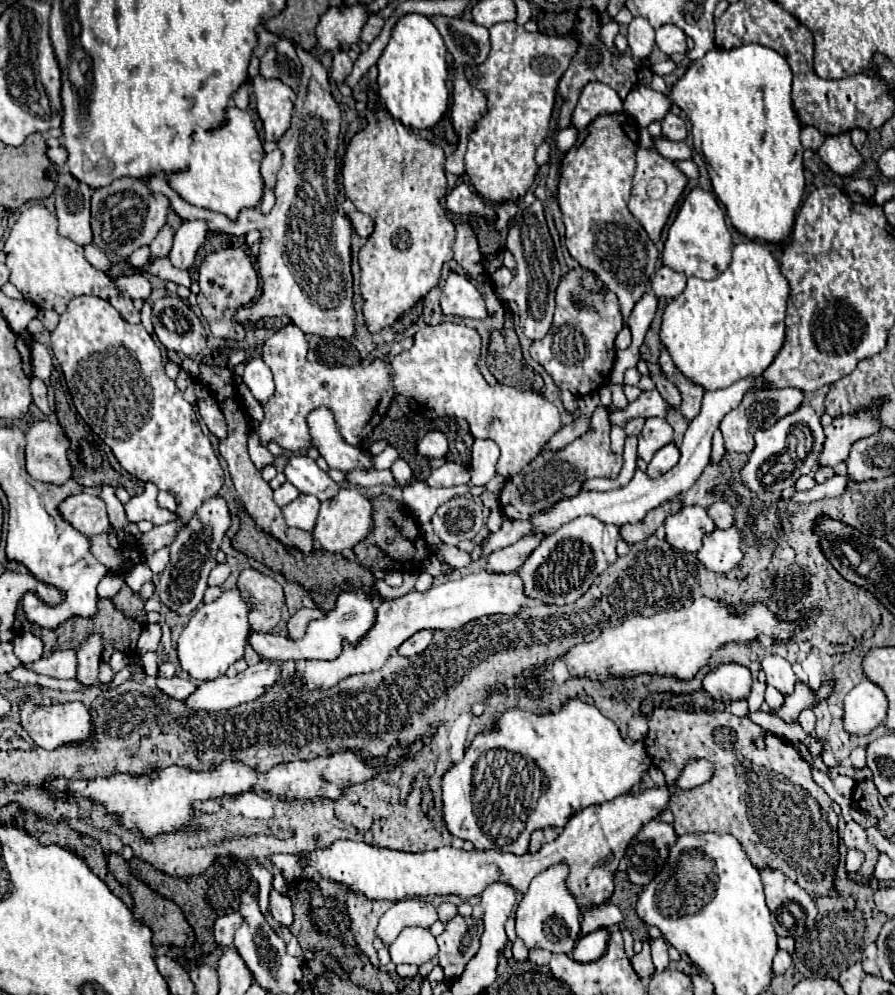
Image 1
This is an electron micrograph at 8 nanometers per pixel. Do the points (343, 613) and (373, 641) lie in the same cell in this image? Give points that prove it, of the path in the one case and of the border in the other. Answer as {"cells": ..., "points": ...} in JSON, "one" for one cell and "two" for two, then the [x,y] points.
{"cells":"two","points":[[306,661],[309,659],[334,660],[342,652],[342,642],[344,640],[357,642],[362,636],[365,636],[374,623],[376,604]]}

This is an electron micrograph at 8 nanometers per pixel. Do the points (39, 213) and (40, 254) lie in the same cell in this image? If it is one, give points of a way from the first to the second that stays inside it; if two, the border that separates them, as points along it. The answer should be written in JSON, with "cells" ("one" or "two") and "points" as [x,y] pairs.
{"cells":"one","points":[[36,234]]}

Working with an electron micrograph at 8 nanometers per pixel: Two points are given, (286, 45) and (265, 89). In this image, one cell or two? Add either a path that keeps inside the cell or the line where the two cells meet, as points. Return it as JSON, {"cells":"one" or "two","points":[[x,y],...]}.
{"cells":"two","points":[[259,75],[262,75],[264,78],[267,79],[277,78],[278,80],[284,82],[284,84],[290,86],[292,90],[296,91]]}

